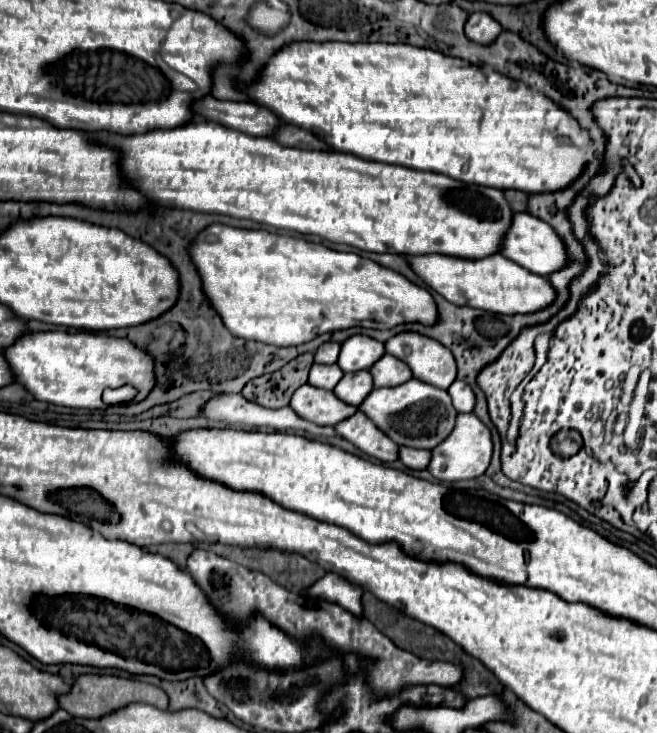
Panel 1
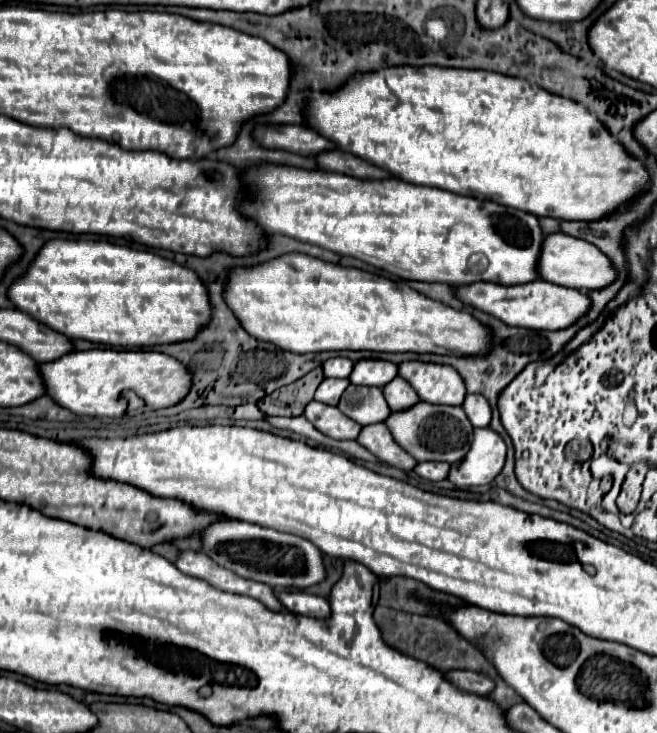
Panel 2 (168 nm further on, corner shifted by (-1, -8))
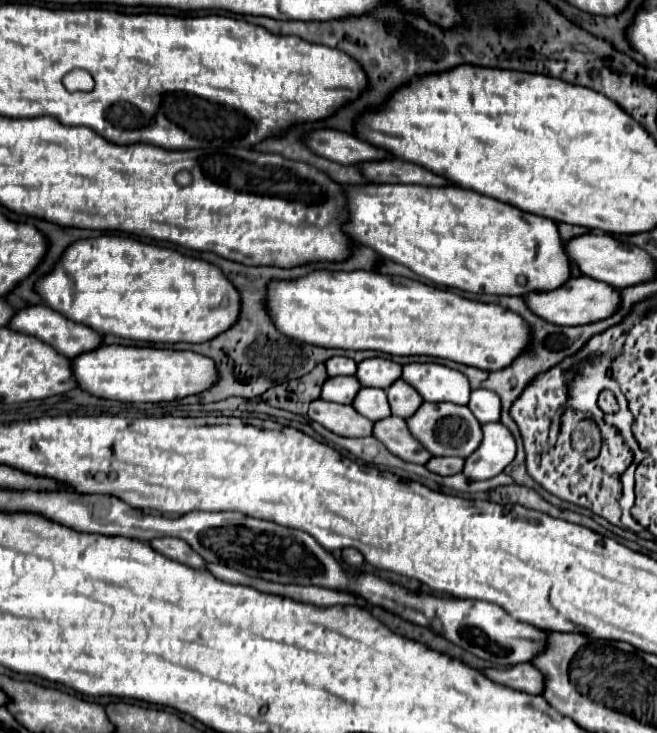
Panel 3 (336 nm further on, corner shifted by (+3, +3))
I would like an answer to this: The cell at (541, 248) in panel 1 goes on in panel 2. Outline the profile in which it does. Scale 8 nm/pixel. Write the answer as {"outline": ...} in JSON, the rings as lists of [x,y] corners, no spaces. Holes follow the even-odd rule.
{"outline":[[[549,234],[543,242],[543,252],[539,256],[539,272],[543,280],[557,286],[577,288],[577,290],[603,290],[617,280],[617,270],[611,260],[593,244],[567,234]]]}

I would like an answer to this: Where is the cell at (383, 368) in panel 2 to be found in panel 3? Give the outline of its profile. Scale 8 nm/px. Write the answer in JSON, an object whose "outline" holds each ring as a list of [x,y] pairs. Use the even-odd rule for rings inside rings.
{"outline":[[[385,357],[365,359],[357,365],[355,377],[365,387],[387,389],[393,381],[397,381],[401,377],[401,365],[391,359],[385,359]]]}

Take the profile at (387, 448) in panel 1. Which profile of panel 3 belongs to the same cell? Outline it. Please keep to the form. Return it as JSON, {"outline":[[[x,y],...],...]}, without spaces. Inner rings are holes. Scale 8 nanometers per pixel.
{"outline":[[[389,415],[373,423],[373,437],[379,439],[393,455],[401,457],[403,461],[425,465],[431,459],[431,453],[409,433],[405,421],[401,417]]]}

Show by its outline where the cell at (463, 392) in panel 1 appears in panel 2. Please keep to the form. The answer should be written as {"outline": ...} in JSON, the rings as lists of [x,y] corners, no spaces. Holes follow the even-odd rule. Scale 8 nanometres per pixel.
{"outline":[[[467,394],[467,400],[463,402],[463,410],[467,412],[467,416],[469,416],[469,420],[471,420],[471,424],[475,428],[487,428],[489,426],[489,422],[491,422],[491,406],[489,406],[485,396],[479,396],[479,394],[469,396]]]}

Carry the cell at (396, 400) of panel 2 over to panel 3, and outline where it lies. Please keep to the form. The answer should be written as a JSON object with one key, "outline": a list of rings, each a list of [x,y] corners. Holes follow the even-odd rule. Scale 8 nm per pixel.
{"outline":[[[403,379],[395,381],[395,385],[389,385],[387,397],[389,397],[391,413],[397,417],[403,417],[403,419],[413,415],[417,411],[417,407],[423,403],[419,393],[411,385],[407,385]]]}

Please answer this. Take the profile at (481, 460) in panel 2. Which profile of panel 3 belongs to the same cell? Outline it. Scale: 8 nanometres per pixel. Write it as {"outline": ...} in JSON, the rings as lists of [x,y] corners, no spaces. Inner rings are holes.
{"outline":[[[501,423],[483,425],[483,441],[465,459],[463,473],[471,479],[491,479],[499,475],[515,457],[515,439]]]}

